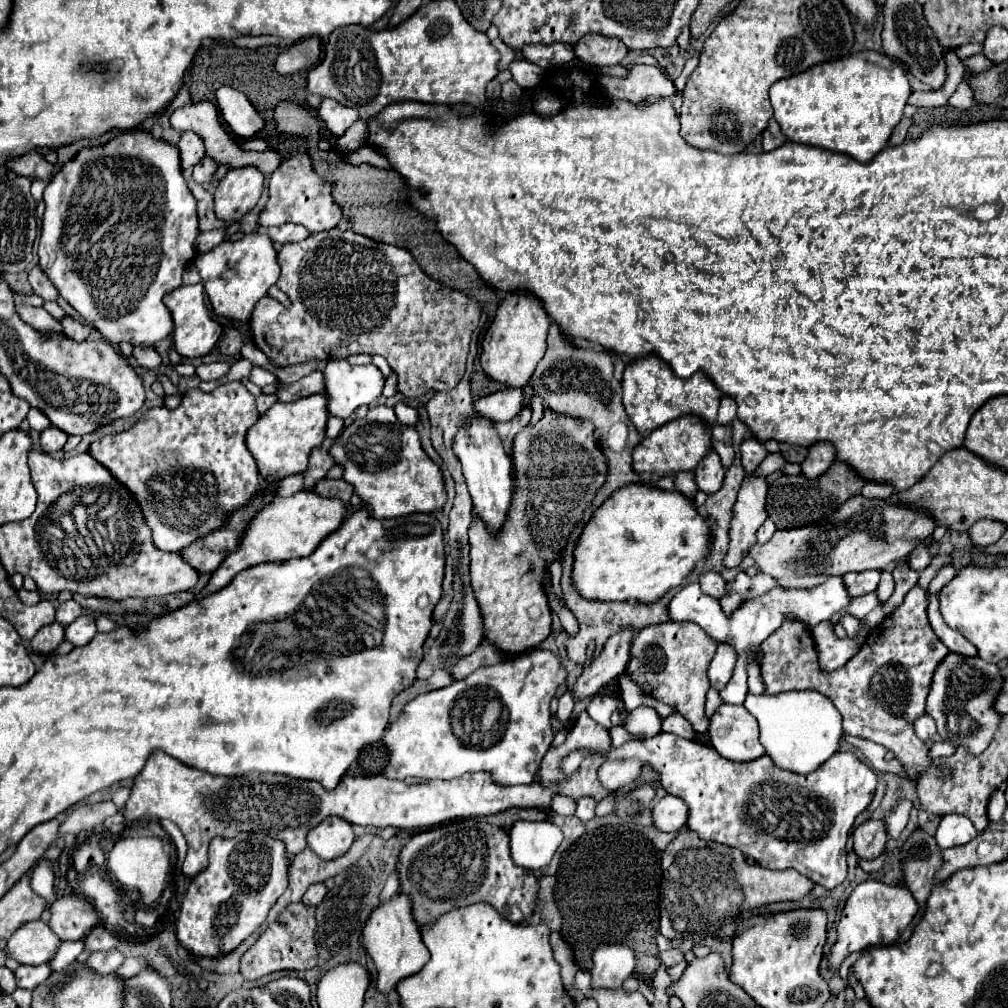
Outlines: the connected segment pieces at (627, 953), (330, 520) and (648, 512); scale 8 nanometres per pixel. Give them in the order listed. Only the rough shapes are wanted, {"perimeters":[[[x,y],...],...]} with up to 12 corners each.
{"perimeters":[[[602,945],[592,989],[620,989],[634,971],[628,945]],[[314,491],[276,497],[196,597],[310,555],[348,515]],[[630,483],[590,517],[572,585],[654,603],[708,555],[678,491]]]}

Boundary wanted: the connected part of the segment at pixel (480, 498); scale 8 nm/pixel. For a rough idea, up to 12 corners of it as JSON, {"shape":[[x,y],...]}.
{"shape":[[494,423],[454,437],[474,515],[498,533],[514,471]]}

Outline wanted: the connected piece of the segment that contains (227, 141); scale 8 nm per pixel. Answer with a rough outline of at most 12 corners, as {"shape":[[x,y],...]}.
{"shape":[[208,101],[170,115],[178,133],[200,133],[206,155],[230,169],[264,175],[282,163],[276,151],[244,151]]}

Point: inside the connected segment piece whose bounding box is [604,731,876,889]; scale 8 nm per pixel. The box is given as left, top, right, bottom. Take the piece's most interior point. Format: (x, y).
(820, 808)

